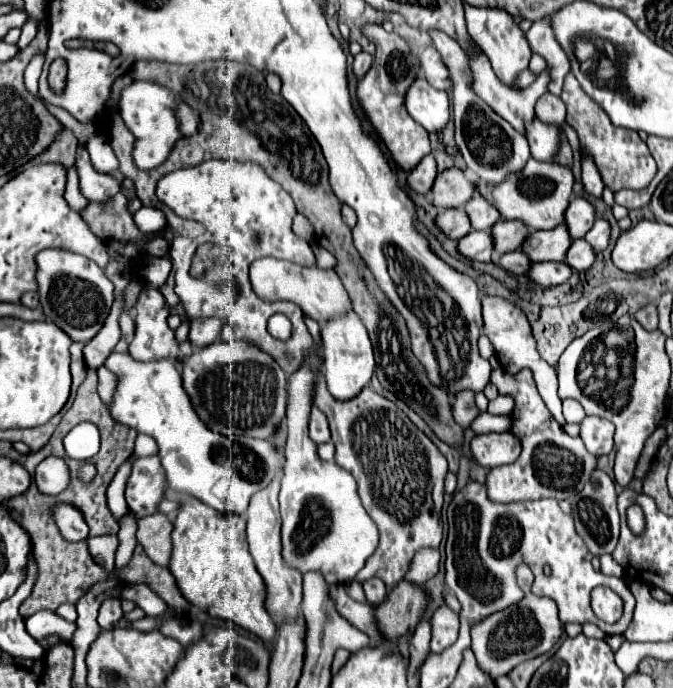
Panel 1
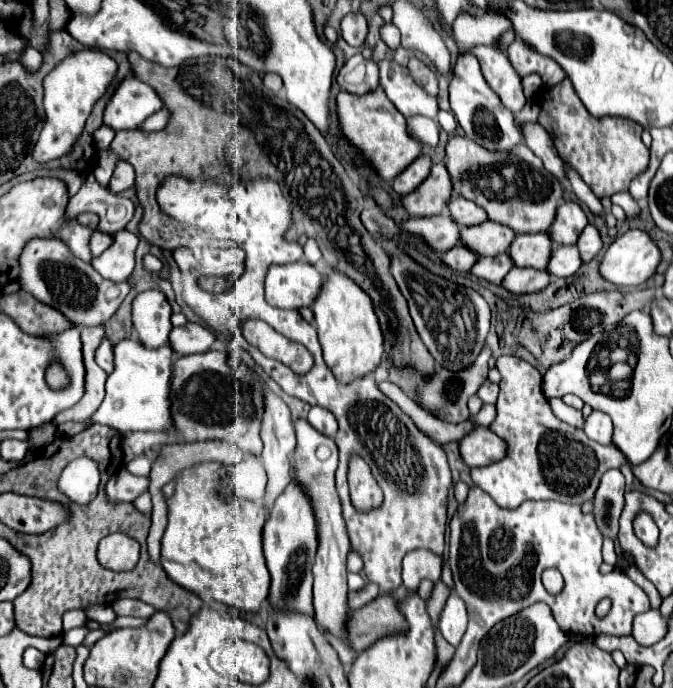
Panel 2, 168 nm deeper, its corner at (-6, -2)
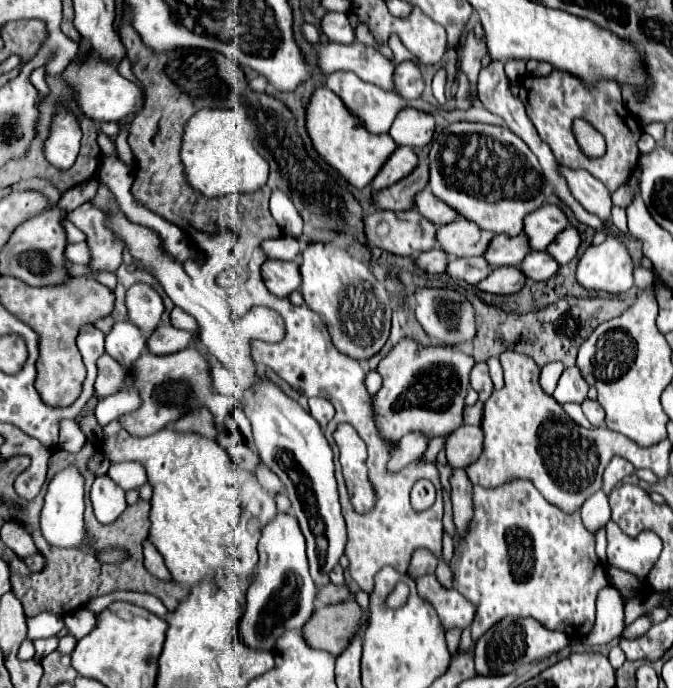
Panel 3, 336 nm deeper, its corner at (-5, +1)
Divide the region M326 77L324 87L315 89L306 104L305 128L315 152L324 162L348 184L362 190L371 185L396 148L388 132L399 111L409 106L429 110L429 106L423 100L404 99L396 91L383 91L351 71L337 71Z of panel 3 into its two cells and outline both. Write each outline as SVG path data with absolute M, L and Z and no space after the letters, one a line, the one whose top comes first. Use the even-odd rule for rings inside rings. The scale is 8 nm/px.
M337 71L326 76L324 87L329 88L331 92L337 94L339 99L342 100L345 108L349 110L353 117L359 120L363 128L371 134L386 134L389 132L393 121L398 116L400 110L409 106L417 106L423 110L429 110L429 106L425 106L423 100L404 99L398 95L396 91L383 91L383 88L375 87L375 84L364 82L356 76L354 72Z
M319 87L311 93L305 109L305 128L315 152L323 158L348 184L358 190L371 185L376 173L395 150L396 145L386 134L371 134L350 114L337 94L329 88Z

